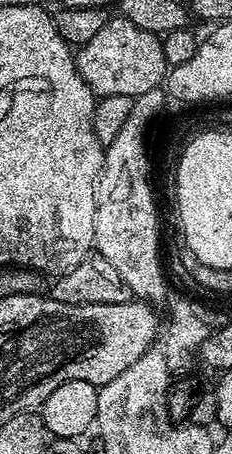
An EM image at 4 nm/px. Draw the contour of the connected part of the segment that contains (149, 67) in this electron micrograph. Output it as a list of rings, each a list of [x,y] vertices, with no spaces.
[[[109,17],[91,41],[76,48],[77,68],[94,96],[125,94],[134,97],[145,94],[160,88],[165,82],[167,66],[165,47],[161,43],[164,43],[162,36],[147,33],[147,29],[139,29],[126,19]]]

